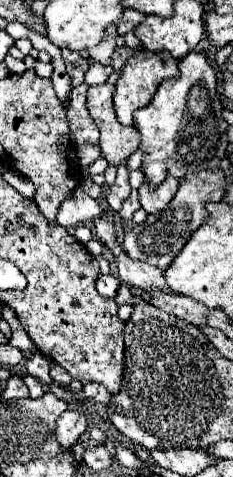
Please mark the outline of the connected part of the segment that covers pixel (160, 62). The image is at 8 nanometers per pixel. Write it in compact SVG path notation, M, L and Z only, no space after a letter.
M147 49L137 51L135 55L131 55L125 63L125 67L121 69L121 77L117 81L117 91L115 91L115 111L117 111L117 119L123 125L133 125L133 111L139 107L145 107L151 97L155 95L157 87L161 85L163 79L171 79L177 77L179 69L177 69L177 59L169 53L169 51L161 51L161 53L151 53Z

